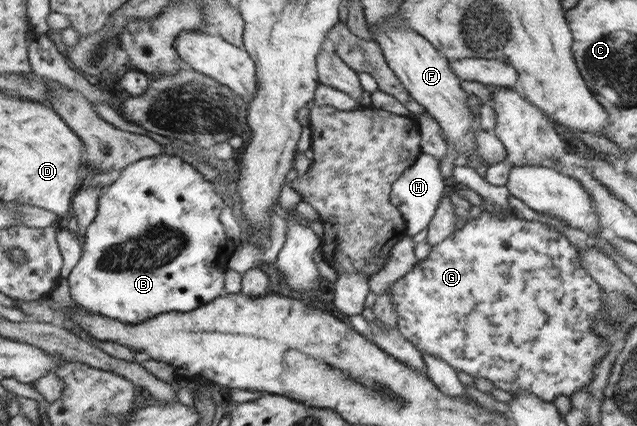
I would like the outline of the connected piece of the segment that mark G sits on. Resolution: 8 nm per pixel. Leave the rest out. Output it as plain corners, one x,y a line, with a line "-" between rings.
485,210
478,217
469,218
464,227
450,233
441,243
432,245
427,258
417,260
411,272
392,283
392,308
396,311
398,317
396,328
420,352
426,351
446,361
457,372
463,371
463,373
467,373
473,378
485,377
497,389
503,389
503,391
511,393
523,389
547,402
553,402
554,399
558,398
558,395
571,396
593,379
595,366
605,357
610,344
593,327
596,319
603,313
603,307
606,306
602,298
604,290
592,278
592,274
583,267
581,262
582,255
577,247
568,242
567,236
556,231
555,228
538,220
530,221
516,216
502,218
489,210

